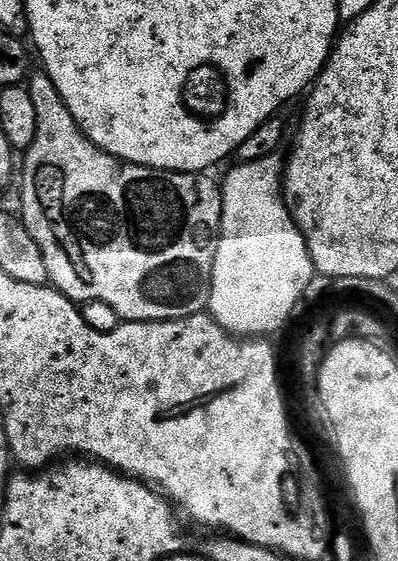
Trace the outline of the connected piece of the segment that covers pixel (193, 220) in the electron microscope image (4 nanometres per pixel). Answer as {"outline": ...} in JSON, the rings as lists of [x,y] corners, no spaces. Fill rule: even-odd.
{"outline":[[[46,73],[32,74],[29,82],[26,84],[27,92],[33,97],[33,110],[37,112],[37,137],[33,137],[33,145],[26,148],[25,155],[27,160],[21,163],[21,183],[23,179],[23,212],[21,218],[24,225],[29,229],[29,233],[33,237],[33,241],[37,241],[37,245],[41,249],[45,257],[45,265],[50,286],[62,293],[65,298],[71,300],[76,305],[84,303],[92,303],[93,301],[105,301],[105,305],[113,305],[113,309],[117,309],[120,320],[128,323],[160,323],[161,321],[169,321],[170,319],[184,319],[185,317],[193,317],[194,315],[202,315],[210,308],[211,305],[211,282],[213,281],[213,265],[215,264],[215,254],[219,248],[219,226],[223,220],[223,192],[218,182],[214,183],[207,173],[192,173],[189,171],[158,171],[155,167],[142,167],[136,163],[126,163],[123,159],[113,157],[108,151],[102,151],[97,145],[93,145],[93,141],[87,139],[87,134],[80,129],[77,121],[73,117],[73,113],[69,113],[69,109],[65,105],[65,101],[61,97],[61,93],[57,93],[57,85],[53,85],[53,81]],[[67,235],[79,239],[79,251],[67,251]]]}

